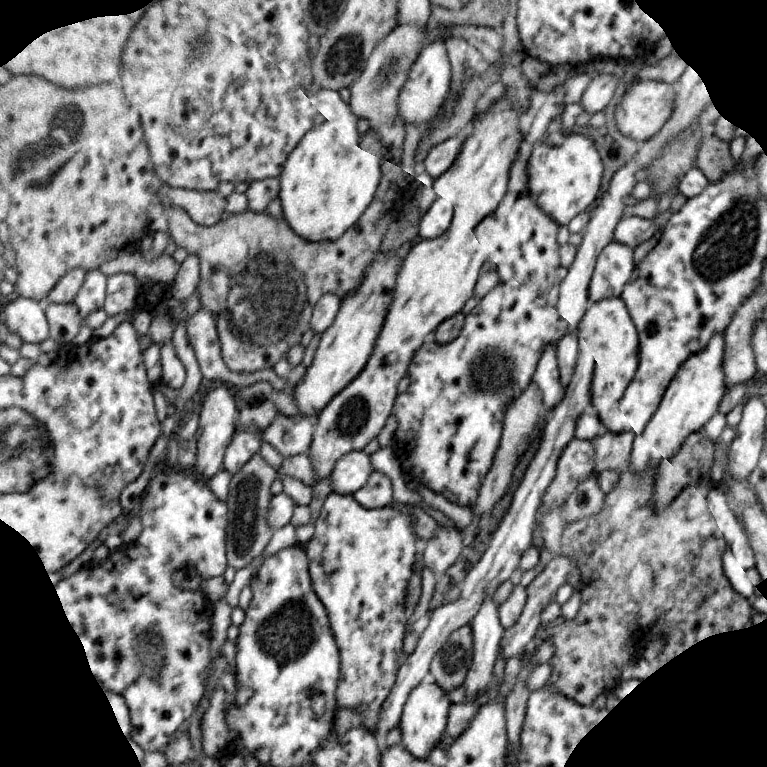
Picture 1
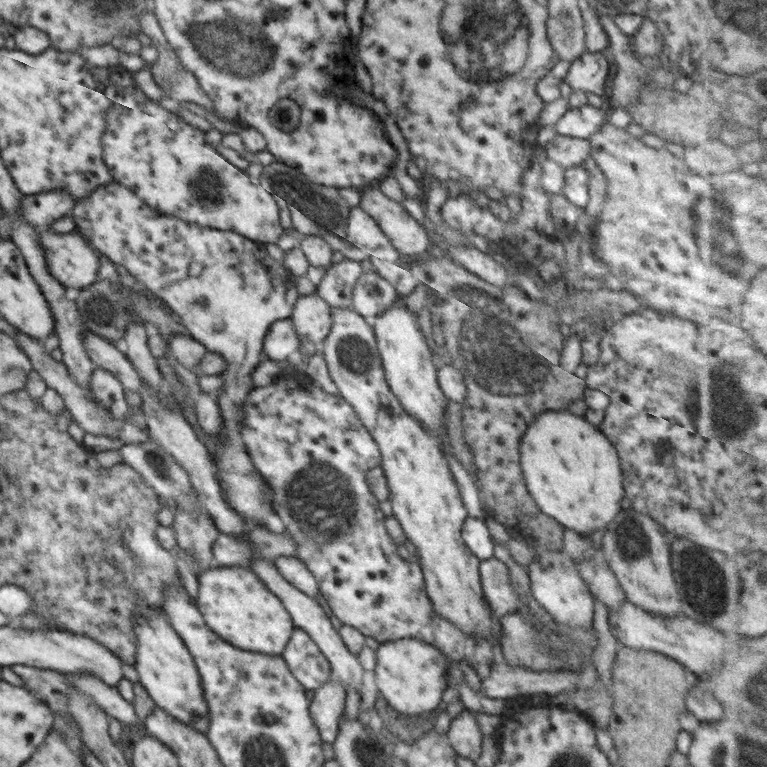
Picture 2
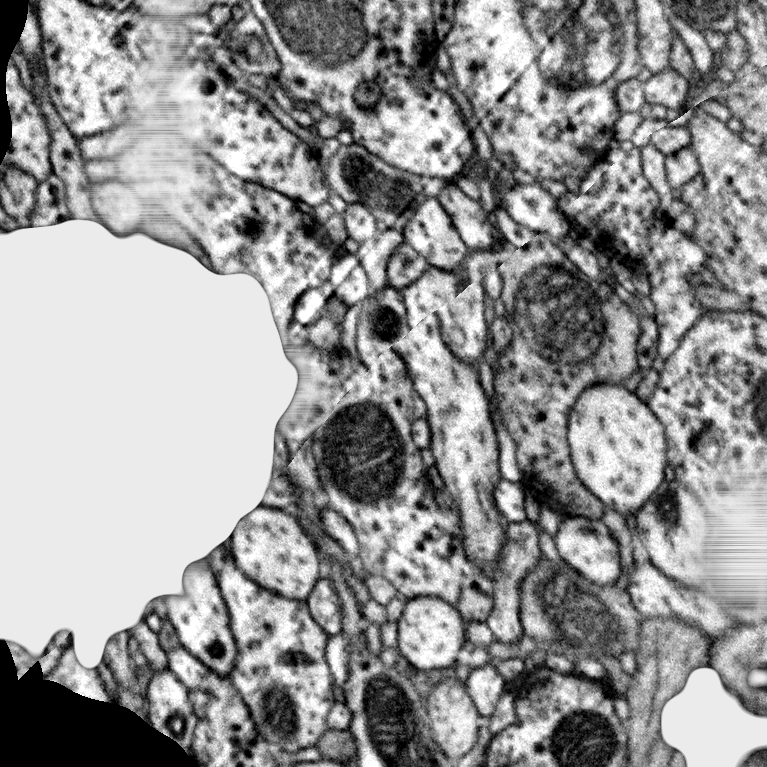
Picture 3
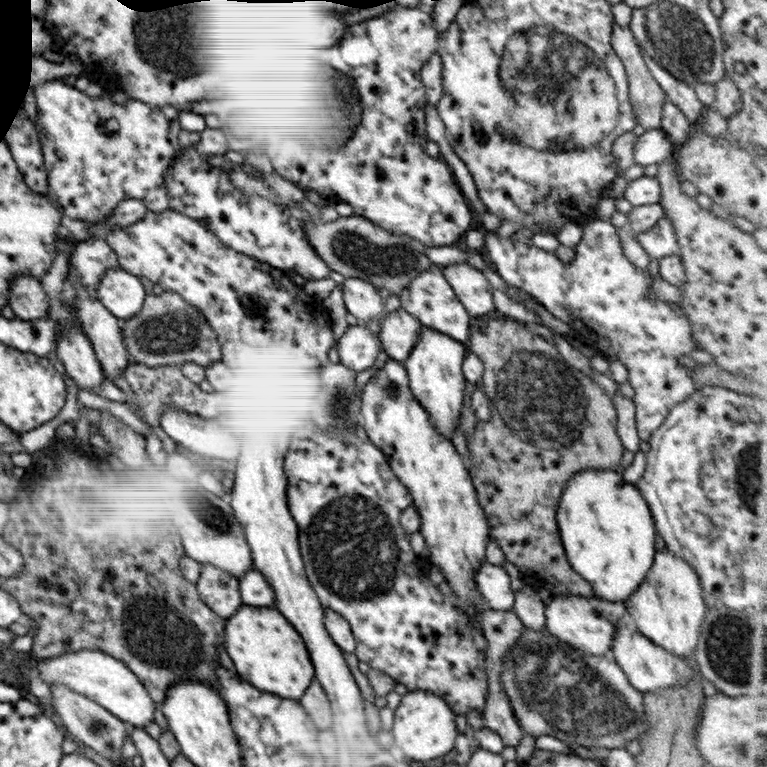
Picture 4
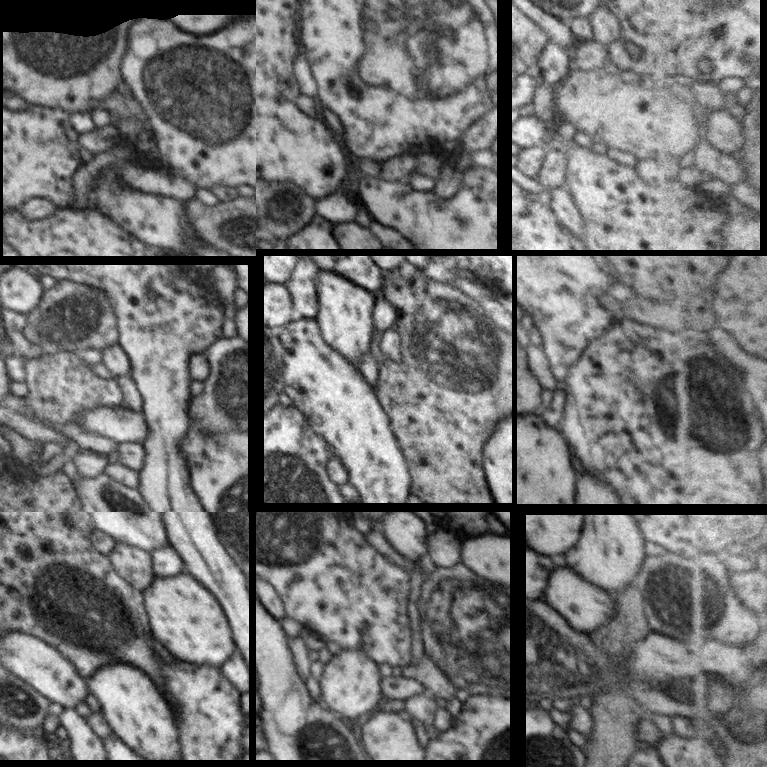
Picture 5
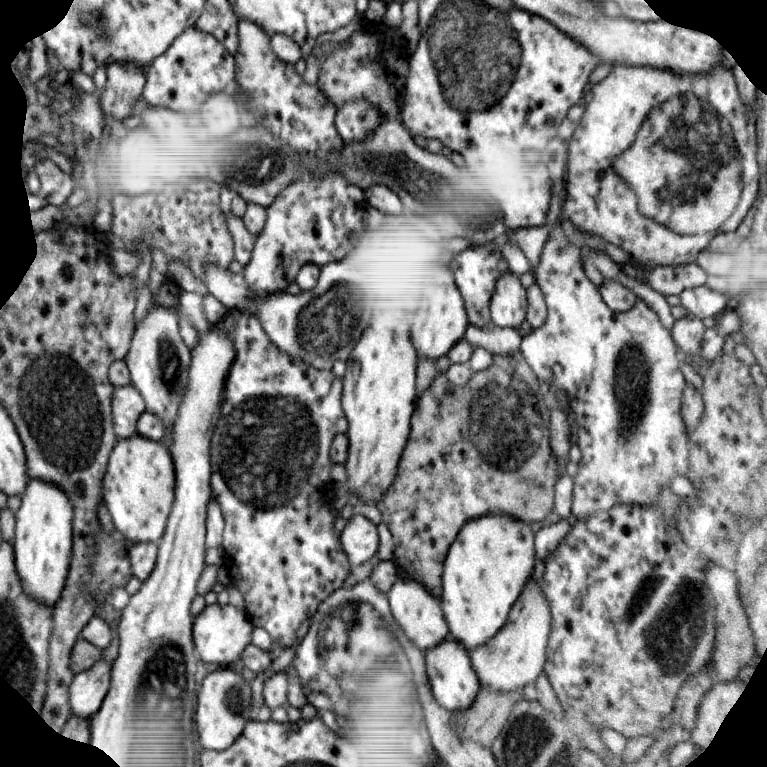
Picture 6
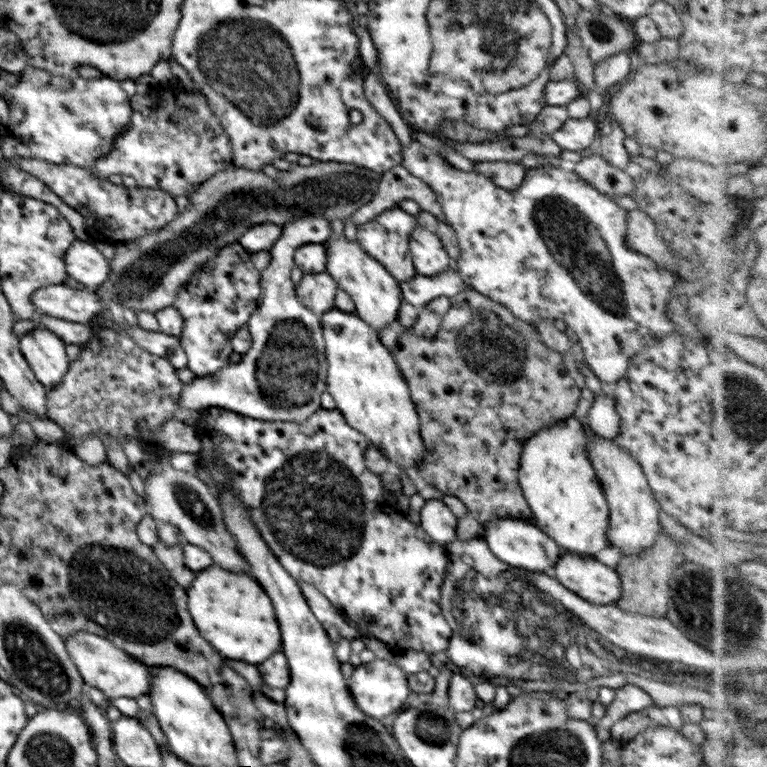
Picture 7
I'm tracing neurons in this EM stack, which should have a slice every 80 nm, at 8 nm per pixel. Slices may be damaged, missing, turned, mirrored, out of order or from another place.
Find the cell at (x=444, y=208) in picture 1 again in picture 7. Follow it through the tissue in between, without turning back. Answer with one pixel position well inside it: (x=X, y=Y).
(x=438, y=521)

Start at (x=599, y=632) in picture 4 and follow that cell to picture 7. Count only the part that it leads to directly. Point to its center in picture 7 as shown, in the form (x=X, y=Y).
(x=522, y=545)

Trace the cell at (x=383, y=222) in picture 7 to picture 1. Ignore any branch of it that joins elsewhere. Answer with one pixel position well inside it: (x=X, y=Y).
(x=247, y=440)

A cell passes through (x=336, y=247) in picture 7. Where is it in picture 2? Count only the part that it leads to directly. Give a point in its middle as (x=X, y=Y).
(x=406, y=360)

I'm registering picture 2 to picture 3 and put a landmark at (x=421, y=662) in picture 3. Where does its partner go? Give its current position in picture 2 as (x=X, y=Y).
(x=400, y=708)

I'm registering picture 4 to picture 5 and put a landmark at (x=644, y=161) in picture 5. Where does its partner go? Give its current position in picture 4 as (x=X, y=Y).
(x=757, y=230)

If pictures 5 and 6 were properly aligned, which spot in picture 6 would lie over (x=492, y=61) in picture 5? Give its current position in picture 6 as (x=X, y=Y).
(x=727, y=230)

